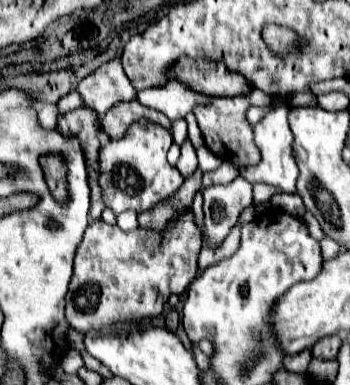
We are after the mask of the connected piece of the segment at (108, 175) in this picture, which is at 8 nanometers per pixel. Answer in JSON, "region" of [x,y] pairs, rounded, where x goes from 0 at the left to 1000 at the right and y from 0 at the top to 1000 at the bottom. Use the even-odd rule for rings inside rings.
{"region":[[[400,312],[400,317],[377,322],[366,332],[366,343],[354,348],[354,358],[343,358],[343,364],[303,364],[291,374],[291,390],[286,390],[286,478],[291,478],[291,494],[297,494],[303,535],[320,540],[326,556],[354,551],[360,540],[377,540],[389,551],[434,545],[451,525],[474,519],[480,509],[491,509],[520,483],[526,462],[474,416],[474,395],[486,384],[486,374],[491,374],[491,348],[474,332],[463,332],[451,322],[434,322],[423,312]]]}

